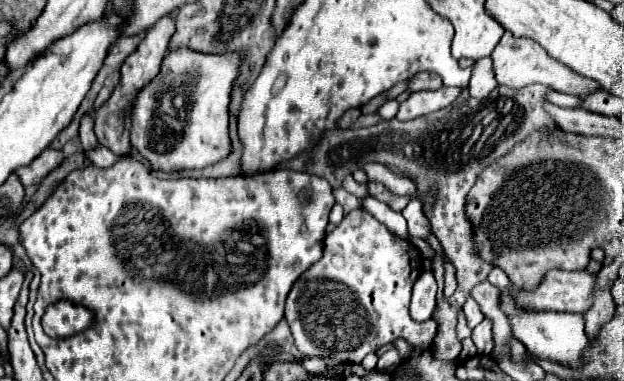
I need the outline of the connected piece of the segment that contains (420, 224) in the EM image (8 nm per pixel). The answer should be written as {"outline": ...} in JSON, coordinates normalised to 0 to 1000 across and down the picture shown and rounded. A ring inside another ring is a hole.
{"outline":[[[670,520],[657,525],[657,535],[644,551],[644,567],[654,577],[654,614],[657,619],[683,625],[686,614],[692,614],[692,588],[683,572],[683,562],[679,562]]]}

